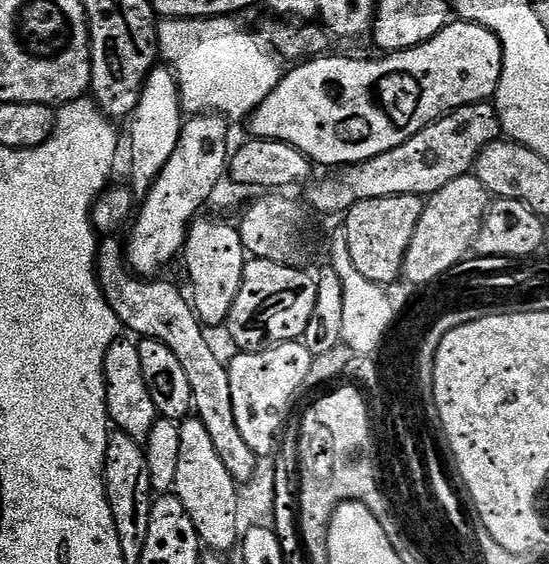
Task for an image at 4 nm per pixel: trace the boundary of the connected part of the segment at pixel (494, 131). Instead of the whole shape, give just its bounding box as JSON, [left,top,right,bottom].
[306,101,503,215]

